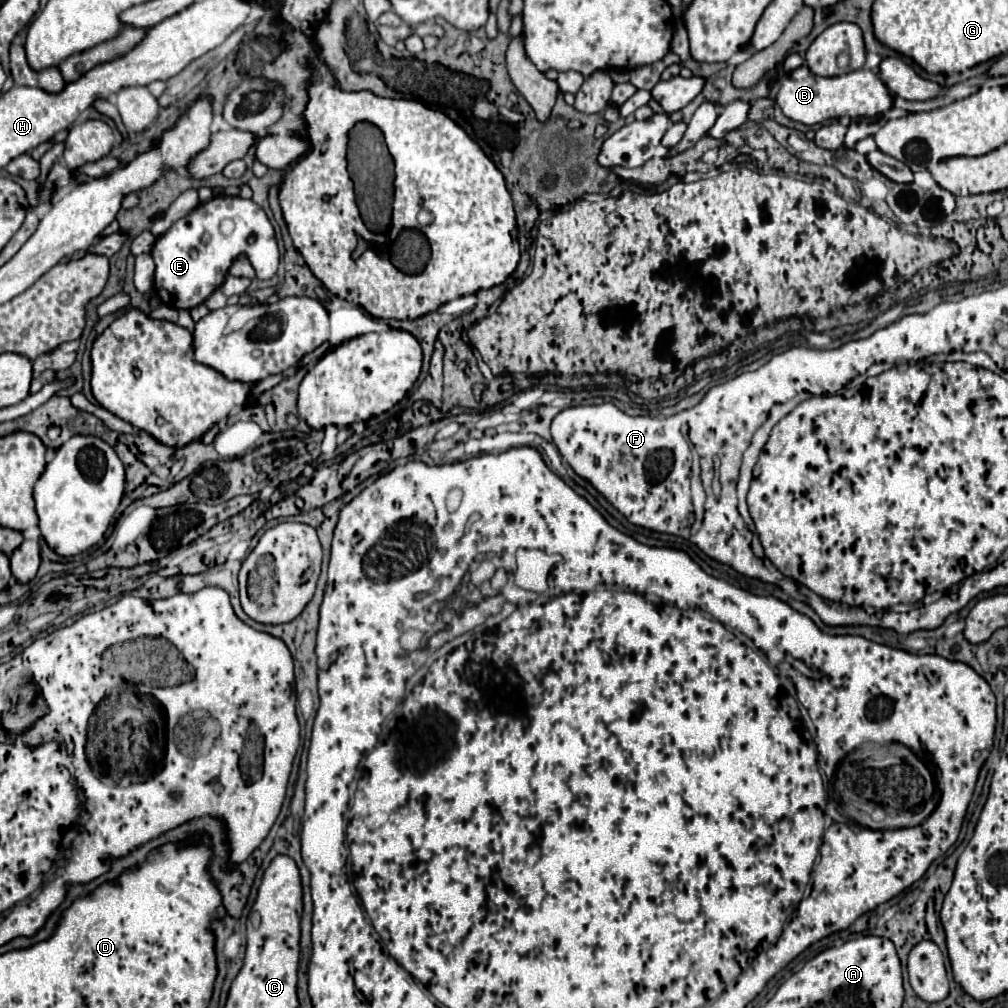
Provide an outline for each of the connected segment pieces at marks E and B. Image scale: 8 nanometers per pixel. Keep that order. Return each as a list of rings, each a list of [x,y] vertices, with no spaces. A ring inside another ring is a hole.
[[[214,196],[212,200],[202,202],[196,210],[158,236],[150,254],[156,264],[154,290],[164,304],[172,304],[176,310],[190,310],[202,304],[222,286],[232,262],[240,254],[250,260],[260,280],[272,278],[280,262],[274,228],[268,216],[258,204],[240,196]],[[250,234],[256,234],[254,244],[248,244]]]
[[[800,66],[792,72],[782,74],[780,78],[774,78],[770,82],[770,88],[778,86],[776,104],[780,106],[782,114],[790,120],[802,122],[802,124],[818,124],[828,118],[840,118],[840,116],[876,116],[880,112],[886,112],[892,108],[892,94],[884,86],[884,82],[878,78],[872,70],[854,70],[850,74],[824,78],[814,74],[808,66]]]

